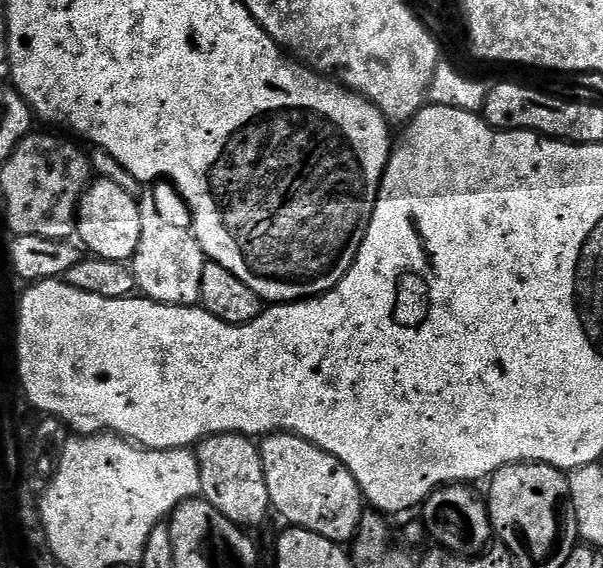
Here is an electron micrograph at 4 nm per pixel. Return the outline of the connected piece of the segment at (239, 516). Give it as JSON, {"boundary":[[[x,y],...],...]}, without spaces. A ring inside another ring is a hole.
{"boundary":[[[217,434],[211,438],[206,438],[198,443],[196,447],[196,457],[200,474],[200,484],[202,485],[201,497],[212,504],[227,518],[229,522],[236,526],[249,528],[258,526],[266,518],[266,513],[271,513],[270,497],[268,496],[268,484],[264,484],[264,466],[260,460],[258,446],[245,434]]]}

